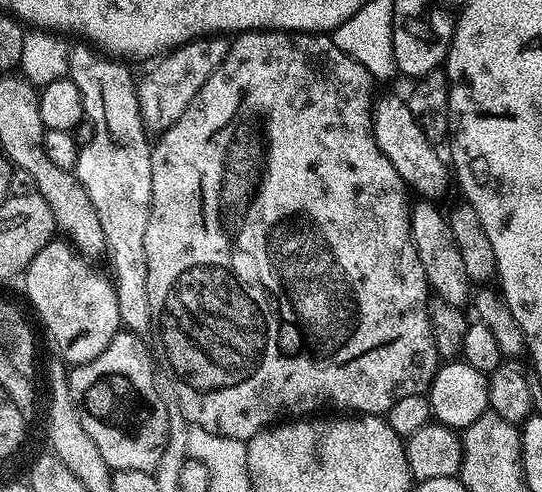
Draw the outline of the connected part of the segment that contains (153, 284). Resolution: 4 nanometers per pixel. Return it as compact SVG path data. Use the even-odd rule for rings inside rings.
M281 29L239 33L230 41L230 50L224 63L220 63L220 67L211 75L208 83L204 83L204 87L200 87L200 91L196 91L196 95L192 99L192 103L188 103L184 115L180 115L180 119L176 119L176 123L172 127L161 130L159 137L162 138L153 142L150 151L152 199L150 200L148 231L144 235L144 249L147 251L148 263L148 302L151 303L153 332L156 335L158 333L158 341L162 344L162 353L166 356L165 368L174 379L180 408L191 425L199 425L204 427L204 431L212 431L221 437L247 442L262 429L281 422L283 419L302 419L307 415L317 414L314 413L317 409L334 408L334 411L349 411L354 415L385 415L392 407L392 403L406 398L407 395L425 394L429 390L434 372L438 370L440 364L426 310L426 303L432 296L432 290L426 284L424 267L420 267L420 255L412 243L410 234L411 202L406 201L408 186L400 179L396 167L392 167L392 163L388 163L384 151L380 151L374 138L374 129L370 125L372 116L370 84L372 84L372 78L368 70L360 67L360 63L356 63L356 59L344 55L344 51L340 51L340 47L336 47L333 36L324 33L288 33Z

